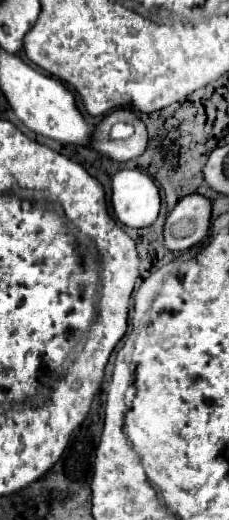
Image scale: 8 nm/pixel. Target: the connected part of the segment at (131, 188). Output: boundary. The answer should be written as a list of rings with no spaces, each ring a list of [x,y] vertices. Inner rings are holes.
[[[121,170],[113,176],[113,210],[129,228],[151,226],[161,208],[161,194],[149,174],[141,170]]]

